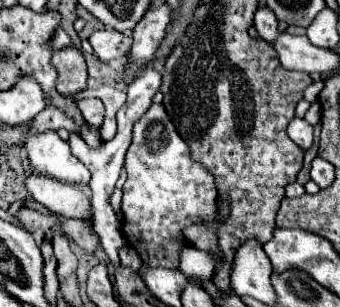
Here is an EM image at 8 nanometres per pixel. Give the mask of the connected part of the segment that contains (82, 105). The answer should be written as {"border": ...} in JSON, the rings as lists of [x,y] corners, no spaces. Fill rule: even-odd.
{"border":[[[95,97],[93,99],[79,99],[77,107],[89,125],[101,127],[101,123],[105,119],[105,105],[101,99],[95,99]]]}

